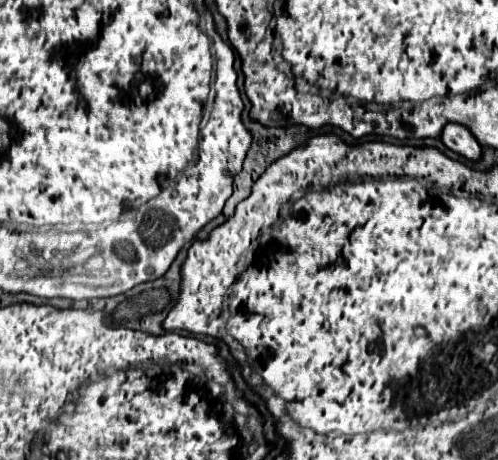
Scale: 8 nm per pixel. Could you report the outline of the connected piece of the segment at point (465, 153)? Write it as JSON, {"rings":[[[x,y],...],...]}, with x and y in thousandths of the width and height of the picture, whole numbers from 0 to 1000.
{"rings":[[[900,267],[888,289],[888,311],[908,324],[912,333],[944,346],[944,350],[964,350],[968,346],[968,320],[956,307],[956,298],[928,272]]]}

